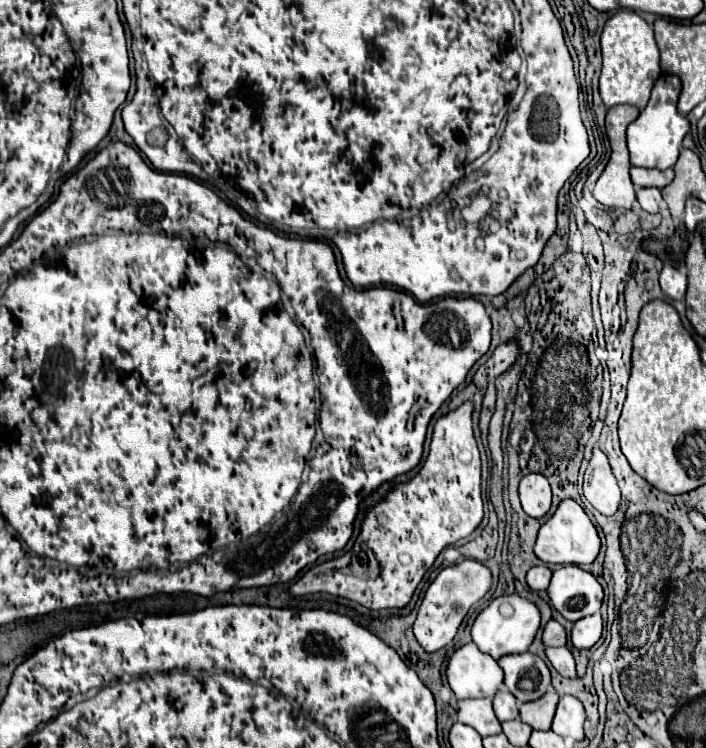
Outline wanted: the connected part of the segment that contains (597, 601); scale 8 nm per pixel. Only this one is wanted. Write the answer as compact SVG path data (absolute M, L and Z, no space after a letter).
M568 565L552 573L548 597L550 605L566 621L574 623L586 615L598 613L604 593L592 573L582 571L576 565Z

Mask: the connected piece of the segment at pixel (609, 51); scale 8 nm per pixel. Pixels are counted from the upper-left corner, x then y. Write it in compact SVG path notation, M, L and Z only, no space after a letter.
M618 11L612 15L602 31L602 73L600 73L600 97L606 107L628 103L644 109L650 99L650 91L660 77L658 47L652 27L634 11Z

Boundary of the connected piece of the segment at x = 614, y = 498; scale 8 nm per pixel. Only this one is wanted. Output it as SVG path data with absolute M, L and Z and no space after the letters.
M594 447L592 459L584 473L584 497L602 515L614 515L620 505L620 487L612 475L608 457Z

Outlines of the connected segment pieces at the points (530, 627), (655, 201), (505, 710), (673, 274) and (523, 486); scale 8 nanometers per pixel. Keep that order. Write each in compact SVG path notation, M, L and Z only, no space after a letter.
M504 595L494 599L474 621L472 625L472 641L482 653L488 653L494 659L500 659L502 655L510 653L524 653L528 651L536 631L540 627L540 611L538 607L528 601L514 595Z
M638 189L636 199L644 211L658 213L658 205L662 201L662 195L660 195L660 189Z
M506 687L498 689L498 693L492 699L492 705L498 721L510 721L518 717L518 701Z
M664 265L660 273L660 287L666 297L682 301L687 290L687 276L674 269L672 265Z
M530 473L520 479L518 485L518 497L522 503L522 509L530 517L542 517L550 509L550 483L542 473Z

